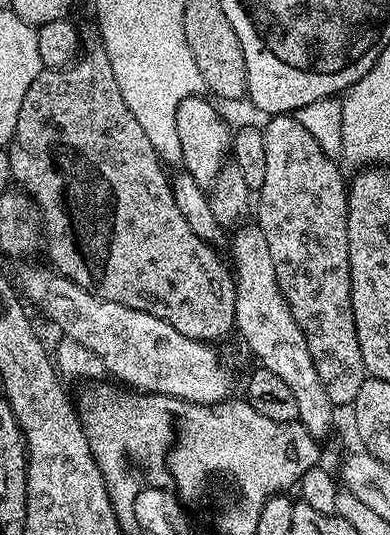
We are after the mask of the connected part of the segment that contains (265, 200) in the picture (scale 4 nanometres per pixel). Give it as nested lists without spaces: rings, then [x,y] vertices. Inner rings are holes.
[[[294,114],[273,115],[266,120],[267,127],[262,128],[265,137],[265,185],[257,192],[257,222],[260,229],[265,233],[265,241],[269,241],[269,253],[273,256],[273,269],[277,269],[277,285],[281,287],[281,293],[287,298],[289,309],[297,321],[297,325],[307,335],[307,344],[311,350],[311,356],[315,362],[317,373],[321,377],[321,385],[325,385],[325,393],[332,405],[339,403],[354,404],[357,392],[361,389],[363,382],[368,379],[365,361],[361,361],[361,345],[357,345],[357,325],[353,321],[353,305],[351,304],[351,274],[349,273],[349,229],[347,228],[347,188],[345,175],[339,172],[340,164],[334,159],[327,157],[312,136],[295,119]]]

